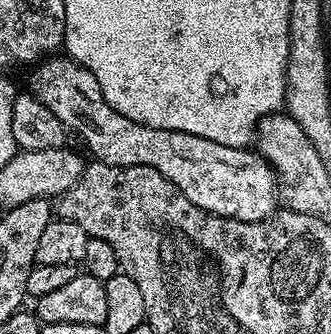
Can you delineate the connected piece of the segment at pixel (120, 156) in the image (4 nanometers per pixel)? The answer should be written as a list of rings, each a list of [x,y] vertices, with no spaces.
[[[70,57],[59,58],[48,58],[32,70],[36,71],[31,75],[30,94],[36,95],[63,122],[63,126],[67,130],[76,130],[81,133],[87,142],[87,151],[90,154],[95,154],[92,156],[98,162],[108,163],[114,167],[141,165],[157,169],[157,173],[161,173],[161,177],[168,179],[188,201],[200,207],[202,211],[208,211],[211,215],[252,223],[275,214],[277,210],[275,171],[258,150],[217,145],[217,141],[193,137],[191,133],[166,131],[156,127],[146,127],[137,121],[129,121],[129,117],[121,117],[121,113],[117,113],[108,105],[101,93],[101,85],[97,85],[97,77],[93,77],[93,73],[89,73],[89,69],[85,69]]]

